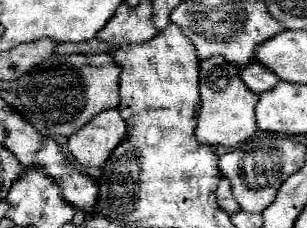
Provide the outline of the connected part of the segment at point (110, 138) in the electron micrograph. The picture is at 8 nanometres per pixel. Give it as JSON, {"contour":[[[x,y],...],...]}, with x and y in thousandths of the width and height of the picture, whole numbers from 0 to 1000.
{"contour":[[[384,474],[313,500],[274,570],[254,570],[221,605],[221,658],[267,728],[339,728],[358,667],[410,596],[410,535],[397,526]]]}

